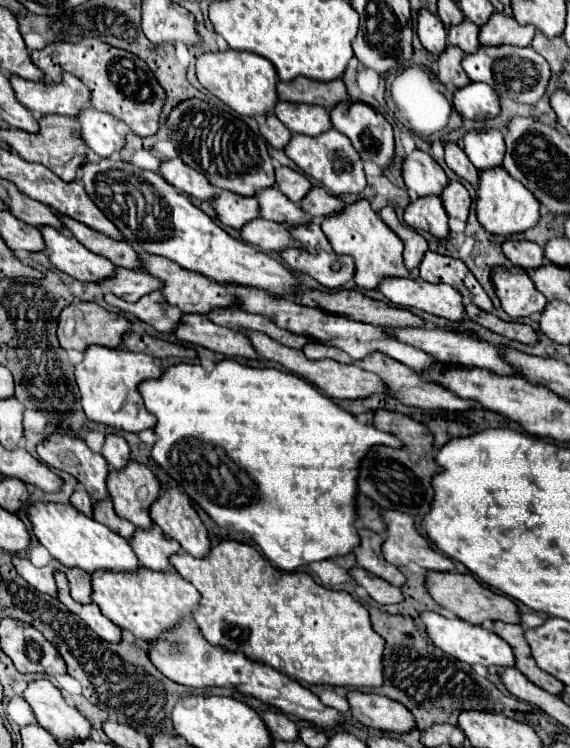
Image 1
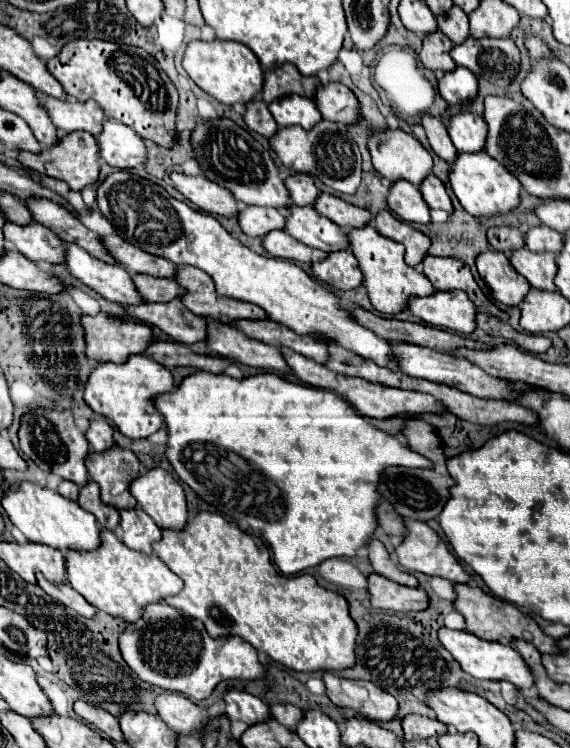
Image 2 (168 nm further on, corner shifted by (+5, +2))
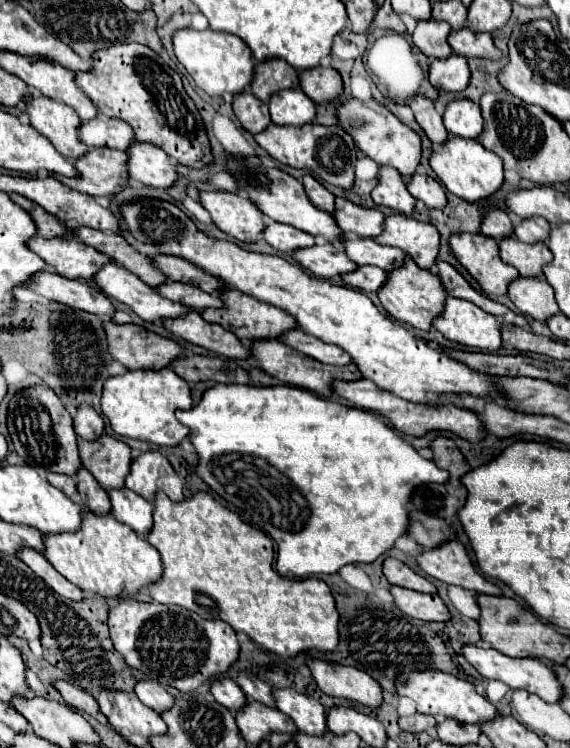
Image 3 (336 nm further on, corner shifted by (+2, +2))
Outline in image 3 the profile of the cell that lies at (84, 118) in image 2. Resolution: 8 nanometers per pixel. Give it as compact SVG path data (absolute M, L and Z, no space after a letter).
M99 115L79 127L79 139L89 147L109 147L117 151L127 151L131 143L135 143L135 133L131 127L119 119L109 119Z

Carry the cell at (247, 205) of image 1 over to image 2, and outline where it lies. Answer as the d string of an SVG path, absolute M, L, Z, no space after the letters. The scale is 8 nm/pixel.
M246 205L238 211L238 225L250 237L264 237L272 229L284 229L284 215L274 207Z

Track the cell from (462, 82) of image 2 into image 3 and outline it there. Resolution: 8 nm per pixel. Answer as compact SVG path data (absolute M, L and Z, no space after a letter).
M449 55L447 59L433 59L429 63L429 81L437 91L461 93L469 85L467 59L461 55Z

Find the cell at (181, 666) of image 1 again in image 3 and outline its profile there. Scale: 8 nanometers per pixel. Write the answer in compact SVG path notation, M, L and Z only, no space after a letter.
M119 599L115 607L109 611L109 633L115 649L125 657L127 665L139 669L147 675L147 679L161 683L163 687L171 685L181 693L195 691L201 683L225 673L231 663L235 663L239 655L239 643L235 631L223 623L221 619L205 619L197 613L191 613L183 607L175 605L161 605L161 603L143 603L135 599Z

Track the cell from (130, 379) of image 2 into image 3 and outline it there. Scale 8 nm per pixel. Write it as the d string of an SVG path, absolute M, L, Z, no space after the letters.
M171 367L163 371L127 371L125 375L109 377L103 387L101 409L103 415L109 419L111 429L115 435L131 437L131 439L145 439L155 445L177 447L183 439L189 437L185 425L175 419L177 409L191 409L191 389L189 383L179 379Z

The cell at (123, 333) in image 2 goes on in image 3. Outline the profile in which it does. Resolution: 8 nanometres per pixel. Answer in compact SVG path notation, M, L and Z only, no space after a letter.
M107 323L105 333L109 339L109 353L127 369L163 369L171 359L183 355L183 347L173 339L155 335L141 325Z

